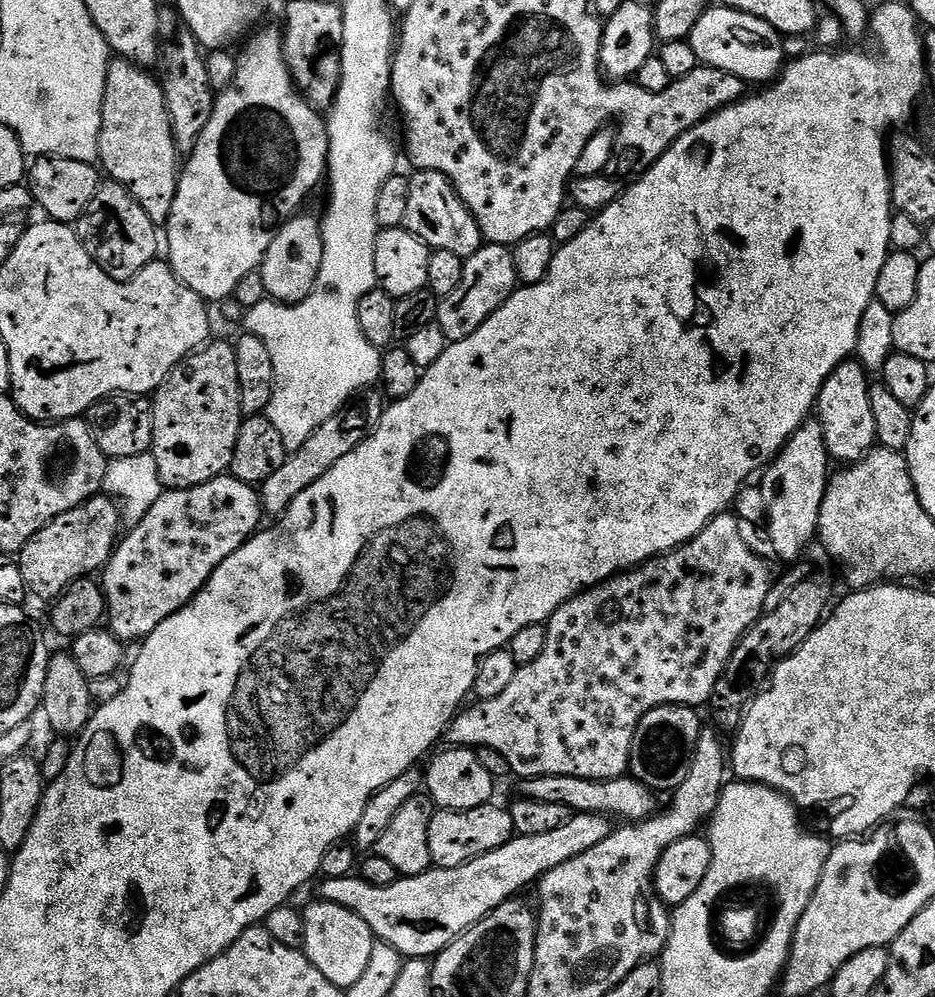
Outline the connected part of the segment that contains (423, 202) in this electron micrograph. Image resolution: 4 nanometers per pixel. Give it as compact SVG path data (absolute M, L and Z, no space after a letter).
M413 171L408 176L410 198L406 202L406 218L403 227L433 250L450 250L465 258L473 256L485 243L478 222L462 202L460 195L445 176L437 172Z

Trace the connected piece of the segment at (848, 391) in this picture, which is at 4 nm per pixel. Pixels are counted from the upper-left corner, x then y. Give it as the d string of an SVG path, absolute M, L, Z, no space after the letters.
M855 359L838 365L826 378L814 409L826 438L829 457L841 465L857 463L877 447L874 413L870 411L870 376Z

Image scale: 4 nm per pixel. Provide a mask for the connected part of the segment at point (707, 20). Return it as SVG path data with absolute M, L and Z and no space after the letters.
M709 7L702 18L698 18L690 43L701 65L726 70L726 74L734 74L749 85L767 85L780 75L786 64L785 41L774 30L774 26L770 26L762 18L740 12L737 8Z

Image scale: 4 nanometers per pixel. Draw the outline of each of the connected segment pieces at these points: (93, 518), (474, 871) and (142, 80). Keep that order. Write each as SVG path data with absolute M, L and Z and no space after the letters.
M107 494L92 496L82 506L58 514L54 522L42 526L18 553L25 589L40 600L55 601L72 584L99 573L108 563L121 539L120 506Z
M577 812L558 830L547 834L532 834L530 836L512 837L506 846L498 846L490 854L482 854L482 858L474 858L457 868L431 867L428 871L417 876L398 878L393 884L370 884L353 874L346 878L330 878L321 883L321 901L337 904L362 918L366 926L370 926L373 937L379 943L394 946L405 958L434 958L446 946L453 944L456 939L469 928L475 926L482 918L486 918L498 906L507 900L519 897L523 888L535 885L554 866L562 866L562 862L570 862L570 858L578 858L578 854L586 854L598 842L602 842L614 831L614 824L607 816L595 816L585 812Z
M116 58L108 65L106 94L102 102L102 130L100 131L100 159L103 171L109 172L111 179L126 191L146 210L150 222L158 226L167 225L170 210L174 210L174 194L178 190L182 160L176 151L174 130L166 106L164 91L159 79L151 71L145 70L131 60Z

